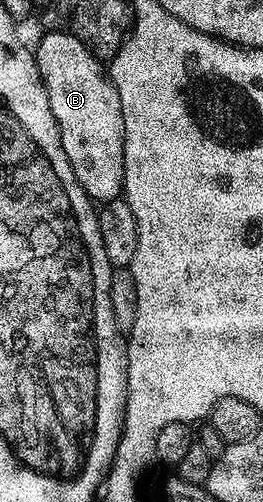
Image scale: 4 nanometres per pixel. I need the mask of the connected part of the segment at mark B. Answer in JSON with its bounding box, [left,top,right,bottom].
[33,30,125,201]

